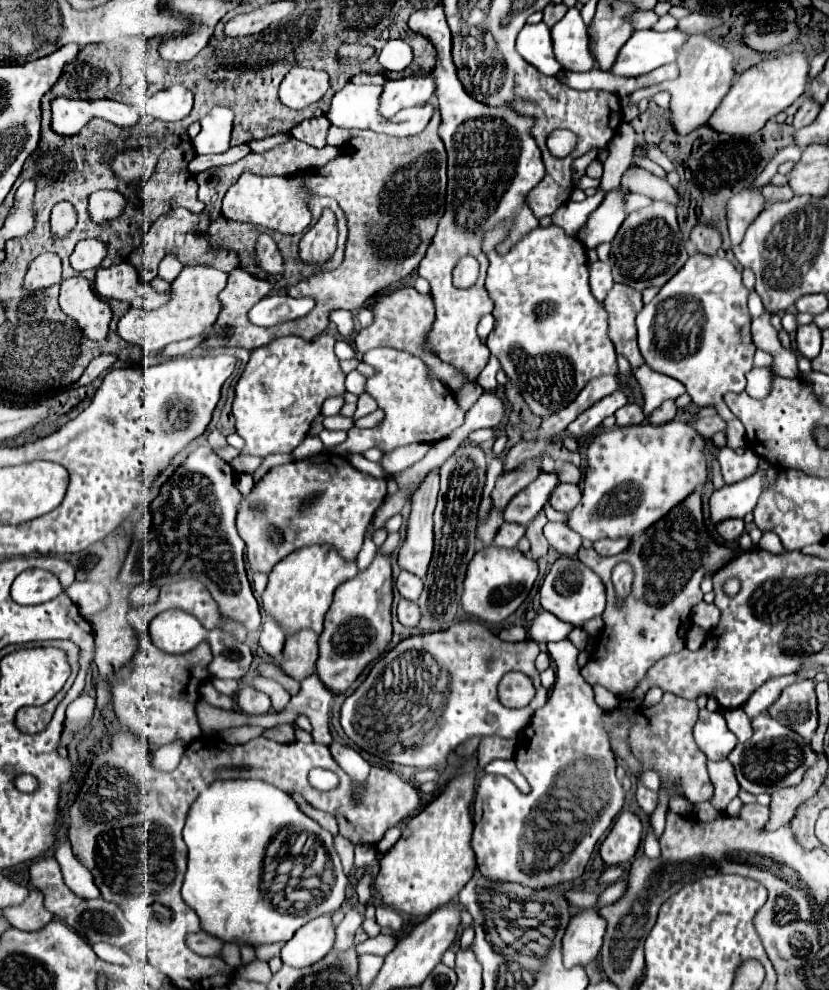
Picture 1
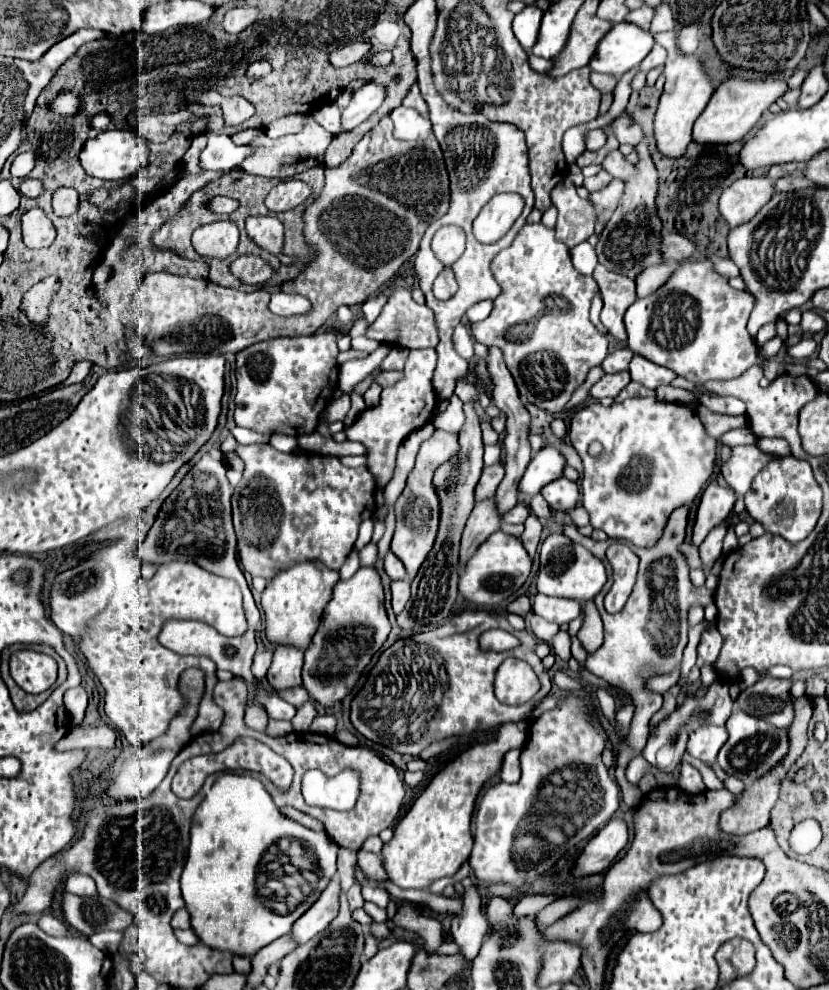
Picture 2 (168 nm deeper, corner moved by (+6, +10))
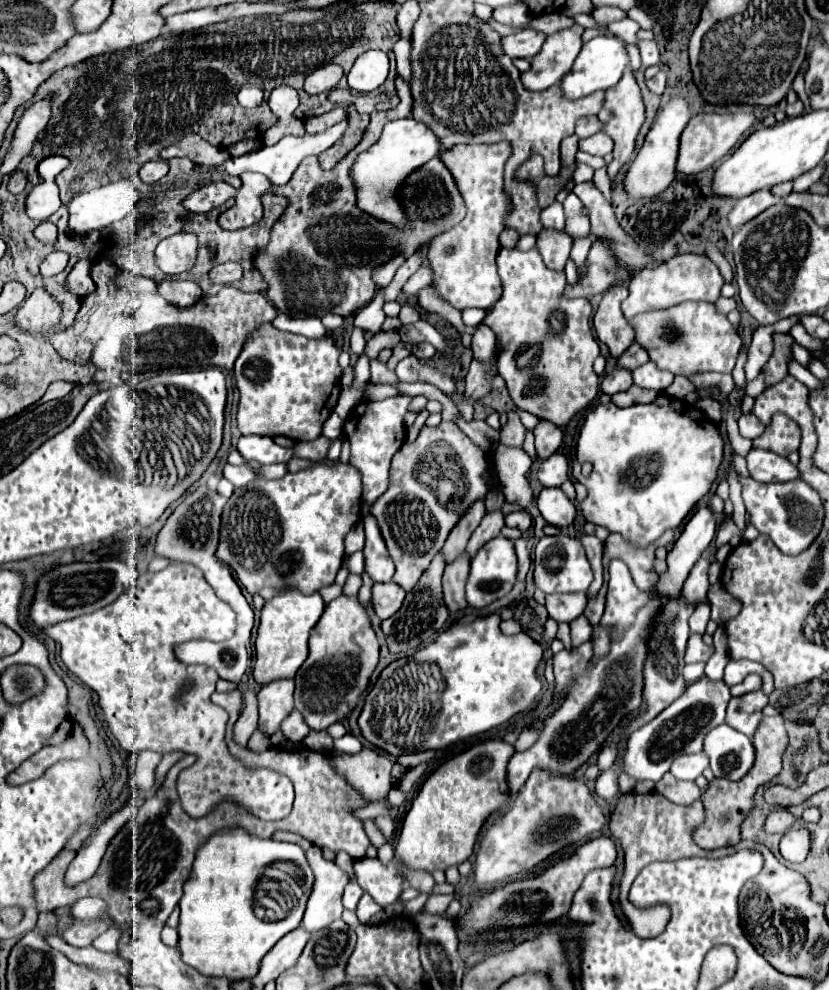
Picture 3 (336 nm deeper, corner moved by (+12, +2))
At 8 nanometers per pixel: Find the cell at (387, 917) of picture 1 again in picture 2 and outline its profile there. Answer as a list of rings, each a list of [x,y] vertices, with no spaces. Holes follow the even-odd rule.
[[[364,885],[362,887],[362,895],[366,901],[376,903],[378,907],[386,907],[390,901],[390,895],[382,889],[382,887],[372,887],[372,885]]]

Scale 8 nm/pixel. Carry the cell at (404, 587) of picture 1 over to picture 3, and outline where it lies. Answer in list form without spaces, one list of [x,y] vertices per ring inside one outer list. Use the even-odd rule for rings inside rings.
[[[372,515],[364,517],[364,531],[366,531],[366,571],[374,581],[392,581],[394,575],[394,563],[386,551],[386,543],[380,535],[380,529],[376,525],[376,519]]]

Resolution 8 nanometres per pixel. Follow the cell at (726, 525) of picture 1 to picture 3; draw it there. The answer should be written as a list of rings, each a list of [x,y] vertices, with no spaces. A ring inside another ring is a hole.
[[[700,557],[696,561],[696,565],[692,567],[688,579],[684,581],[684,591],[682,593],[690,603],[706,597],[706,591],[708,591],[708,567],[710,567],[710,561]]]

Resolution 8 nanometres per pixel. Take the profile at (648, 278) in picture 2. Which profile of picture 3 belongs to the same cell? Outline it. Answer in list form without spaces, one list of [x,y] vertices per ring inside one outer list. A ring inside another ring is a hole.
[[[694,253],[678,255],[678,257],[664,261],[662,265],[640,269],[628,283],[630,295],[622,303],[622,311],[630,319],[636,313],[666,309],[666,307],[678,305],[682,301],[710,301],[710,303],[714,303],[720,297],[722,285],[724,285],[724,279],[722,279],[718,267],[706,255],[694,255]]]

